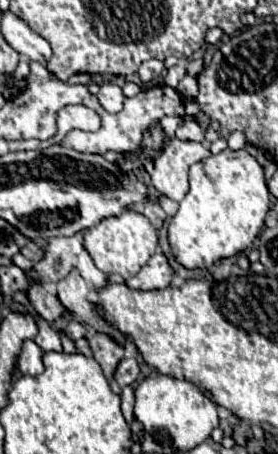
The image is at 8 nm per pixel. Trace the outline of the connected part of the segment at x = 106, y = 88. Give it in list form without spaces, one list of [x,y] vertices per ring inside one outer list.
[[[111,82],[101,84],[101,90],[99,90],[97,98],[99,98],[101,106],[103,106],[107,112],[119,112],[119,110],[123,108],[123,100],[125,100],[121,88],[119,88],[117,84],[111,84]]]

